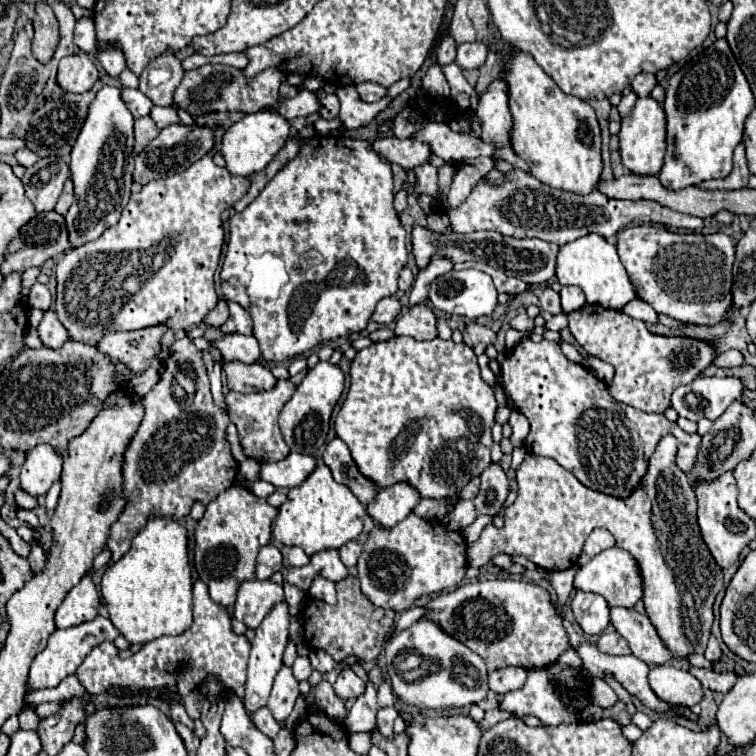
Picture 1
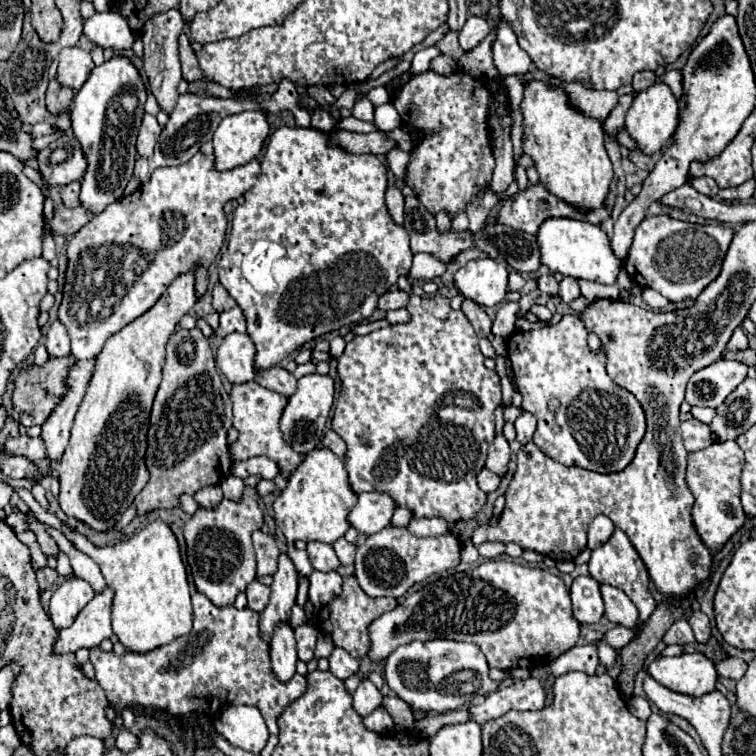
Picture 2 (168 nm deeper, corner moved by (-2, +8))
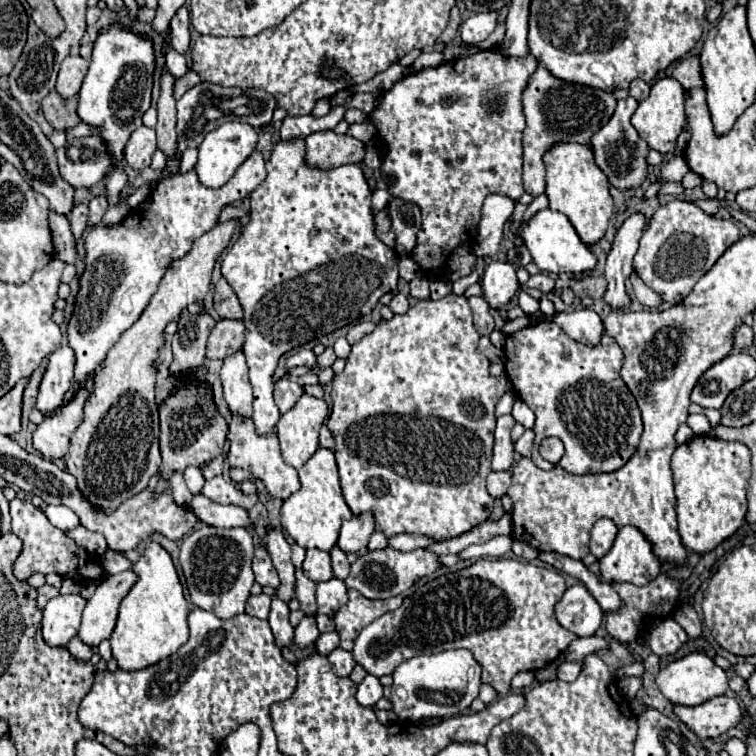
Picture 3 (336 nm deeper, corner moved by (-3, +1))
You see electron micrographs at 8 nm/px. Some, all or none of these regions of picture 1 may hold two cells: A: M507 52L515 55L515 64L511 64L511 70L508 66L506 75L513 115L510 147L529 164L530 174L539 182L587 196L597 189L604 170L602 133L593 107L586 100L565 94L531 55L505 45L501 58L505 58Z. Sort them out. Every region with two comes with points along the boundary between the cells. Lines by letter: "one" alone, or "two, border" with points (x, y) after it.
A: one

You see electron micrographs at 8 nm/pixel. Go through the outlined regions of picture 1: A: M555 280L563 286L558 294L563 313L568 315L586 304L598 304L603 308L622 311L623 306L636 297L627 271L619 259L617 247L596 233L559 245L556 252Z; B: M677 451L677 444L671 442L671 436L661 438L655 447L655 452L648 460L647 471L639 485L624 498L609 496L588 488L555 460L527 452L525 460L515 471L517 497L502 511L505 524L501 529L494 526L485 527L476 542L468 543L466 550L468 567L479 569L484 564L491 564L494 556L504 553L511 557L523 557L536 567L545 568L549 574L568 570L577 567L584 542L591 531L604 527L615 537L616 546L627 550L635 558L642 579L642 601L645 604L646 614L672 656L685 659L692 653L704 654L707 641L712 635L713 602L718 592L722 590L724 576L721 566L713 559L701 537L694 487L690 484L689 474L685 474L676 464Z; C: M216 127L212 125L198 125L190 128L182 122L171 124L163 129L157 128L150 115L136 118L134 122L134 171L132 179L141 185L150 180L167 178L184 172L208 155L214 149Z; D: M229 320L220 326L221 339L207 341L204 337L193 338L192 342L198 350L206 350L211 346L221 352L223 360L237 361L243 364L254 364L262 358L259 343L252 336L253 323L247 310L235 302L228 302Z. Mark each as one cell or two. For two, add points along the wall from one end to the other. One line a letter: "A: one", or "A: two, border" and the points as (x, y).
A: two, border (563, 286), (567, 284), (577, 286), (588, 303)
B: one
C: two, border (160, 129), (154, 138), (139, 153), (134, 155)
D: two, border (224, 335), (226, 333), (251, 335)

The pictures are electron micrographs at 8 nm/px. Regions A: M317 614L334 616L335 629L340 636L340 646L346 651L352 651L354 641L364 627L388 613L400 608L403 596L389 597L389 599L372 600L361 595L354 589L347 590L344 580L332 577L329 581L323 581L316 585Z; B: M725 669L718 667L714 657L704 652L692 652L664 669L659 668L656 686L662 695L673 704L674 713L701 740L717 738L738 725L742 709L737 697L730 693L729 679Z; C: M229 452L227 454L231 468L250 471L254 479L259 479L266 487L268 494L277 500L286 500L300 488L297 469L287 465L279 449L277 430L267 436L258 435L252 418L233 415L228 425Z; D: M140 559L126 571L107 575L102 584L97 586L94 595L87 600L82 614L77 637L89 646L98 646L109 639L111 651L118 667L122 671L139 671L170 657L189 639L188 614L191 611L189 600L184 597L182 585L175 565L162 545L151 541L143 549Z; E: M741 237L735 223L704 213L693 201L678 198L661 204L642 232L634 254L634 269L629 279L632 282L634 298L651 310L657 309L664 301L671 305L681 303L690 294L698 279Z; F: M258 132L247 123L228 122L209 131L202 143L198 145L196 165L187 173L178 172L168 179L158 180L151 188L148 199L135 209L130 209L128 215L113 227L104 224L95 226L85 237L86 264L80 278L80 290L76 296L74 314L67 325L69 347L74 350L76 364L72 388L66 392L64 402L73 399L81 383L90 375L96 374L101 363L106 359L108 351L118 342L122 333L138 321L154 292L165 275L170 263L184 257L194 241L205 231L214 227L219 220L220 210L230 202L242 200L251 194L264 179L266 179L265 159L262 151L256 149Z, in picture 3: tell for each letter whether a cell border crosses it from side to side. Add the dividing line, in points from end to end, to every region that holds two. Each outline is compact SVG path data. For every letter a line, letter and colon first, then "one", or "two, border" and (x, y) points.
A: two, border (348, 590), (347, 600), (334, 615)
B: two, border (727, 694), (716, 695), (694, 706), (673, 705)
C: one
D: two, border (131, 568), (137, 578), (118, 605), (117, 618), (109, 638)
E: two, border (633, 272), (649, 286), (662, 301)
F: two, border (256, 149), (233, 175), (217, 188), (205, 186), (197, 178), (193, 168)

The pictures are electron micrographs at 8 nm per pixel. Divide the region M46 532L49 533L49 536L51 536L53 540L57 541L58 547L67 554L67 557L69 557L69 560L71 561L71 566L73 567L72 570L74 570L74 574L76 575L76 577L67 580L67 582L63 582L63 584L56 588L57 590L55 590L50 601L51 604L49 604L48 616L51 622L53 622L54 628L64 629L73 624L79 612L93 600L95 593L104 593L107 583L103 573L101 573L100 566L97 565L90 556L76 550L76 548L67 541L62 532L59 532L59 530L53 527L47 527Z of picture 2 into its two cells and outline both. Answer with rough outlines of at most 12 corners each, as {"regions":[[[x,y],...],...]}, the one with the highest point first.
{"regions":[[[56,528],[46,532],[56,540],[76,577],[104,593],[107,583],[100,566],[76,550]],[[73,577],[49,604],[55,629],[68,628],[93,600],[89,582]]]}

